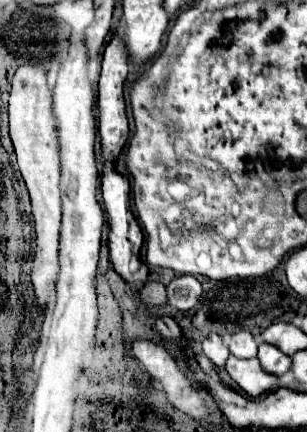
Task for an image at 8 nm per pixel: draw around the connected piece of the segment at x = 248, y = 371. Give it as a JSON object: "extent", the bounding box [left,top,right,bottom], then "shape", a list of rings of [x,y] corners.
{"extent":[226,356,278,398],"shape":[[[230,356],[226,362],[226,372],[250,398],[260,398],[262,394],[268,394],[278,388],[278,376],[266,372],[260,366],[258,358],[242,360]]]}

